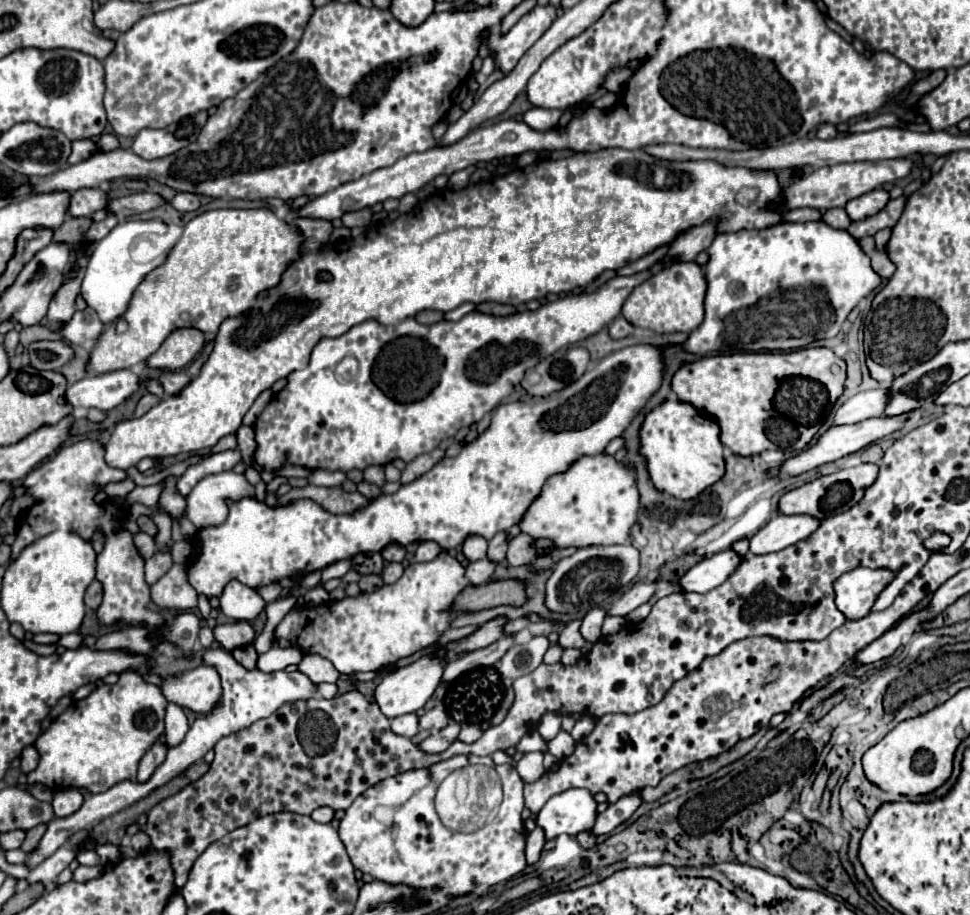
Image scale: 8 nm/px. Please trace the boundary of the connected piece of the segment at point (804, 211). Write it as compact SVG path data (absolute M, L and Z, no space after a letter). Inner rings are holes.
M797 208L783 214L785 222L809 222L809 220L819 220L819 218L821 218L821 212L813 208Z

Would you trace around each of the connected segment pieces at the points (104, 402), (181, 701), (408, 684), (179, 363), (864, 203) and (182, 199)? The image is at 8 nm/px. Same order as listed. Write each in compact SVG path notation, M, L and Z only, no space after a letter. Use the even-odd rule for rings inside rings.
M113 370L109 374L91 374L69 384L65 398L71 406L99 408L103 412L113 410L139 390L139 378L131 370Z
M199 666L181 676L169 676L161 686L169 702L197 714L209 714L221 702L221 678L213 666Z
M445 648L421 656L417 662L403 666L403 668L395 668L389 674L383 676L383 680L379 682L379 686L375 688L375 702L379 704L381 712L387 718L395 718L401 714L409 714L409 712L417 712L425 706L425 702L433 696L435 688L441 682L441 674L443 674L443 666L445 666Z
M193 328L175 330L161 344L161 348L145 360L145 364L149 368L157 368L157 370L165 370L165 372L183 368L201 352L203 344L205 344L203 332L193 330Z
M877 188L877 190L871 190L869 194L849 200L845 210L847 210L849 218L853 222L857 222L857 220L865 220L865 218L877 214L879 210L883 210L887 202L889 202L889 192L883 188Z
M177 192L175 198L171 200L171 204L179 212L193 212L193 210L199 208L199 196L197 194L189 194L189 192Z

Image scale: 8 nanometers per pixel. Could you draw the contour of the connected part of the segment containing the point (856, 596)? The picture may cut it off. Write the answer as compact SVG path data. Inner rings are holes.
M865 566L841 574L841 578L833 582L837 610L845 614L845 620L865 618L865 614L871 612L877 594L881 594L881 590L889 586L893 578L895 574L891 570L869 570Z

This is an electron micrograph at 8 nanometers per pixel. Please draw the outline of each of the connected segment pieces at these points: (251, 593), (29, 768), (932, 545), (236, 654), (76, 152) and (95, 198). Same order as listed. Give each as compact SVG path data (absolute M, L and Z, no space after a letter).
M233 580L221 594L221 610L233 620L251 622L265 608L265 600L249 586Z
M27 746L21 754L21 772L23 774L29 774L37 768L37 762L39 762L39 754L35 750L35 746Z
M933 532L927 540L925 540L925 548L931 550L931 552L943 552L947 546L949 546L951 538L947 534L941 534L941 532Z
M249 644L249 646L241 646L241 648L233 650L231 654L233 654L233 658L235 658L239 664L243 664L247 670L253 670L253 668L257 666L257 656L259 656L259 654L255 652L253 644Z
M89 138L73 142L73 150L69 154L69 164L77 164L77 162L89 158L95 150L97 150L97 144L93 140L89 140Z
M85 188L85 190L75 190L71 194L71 206L69 214L71 216L89 216L101 208L107 206L105 194L101 188Z

